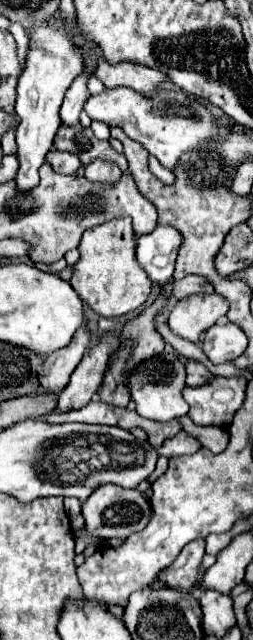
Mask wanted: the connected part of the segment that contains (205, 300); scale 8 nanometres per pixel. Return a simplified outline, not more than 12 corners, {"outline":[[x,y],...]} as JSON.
{"outline":[[219,294],[179,300],[169,330],[189,342],[227,314]]}

